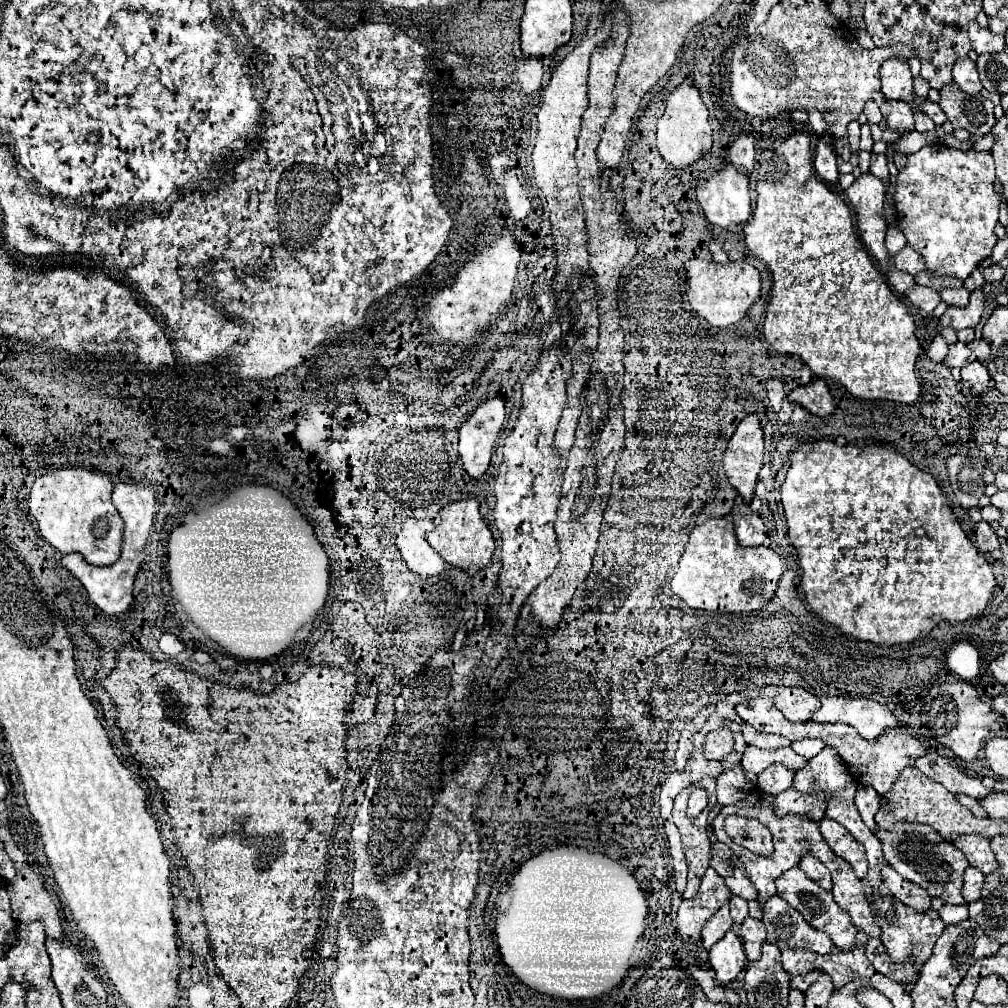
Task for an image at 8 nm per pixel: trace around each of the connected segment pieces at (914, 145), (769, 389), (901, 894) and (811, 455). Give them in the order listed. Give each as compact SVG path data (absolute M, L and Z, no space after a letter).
M912 130L912 132L904 134L904 136L898 140L898 148L896 148L896 152L906 152L906 154L912 154L912 152L920 150L922 146L936 144L936 142L938 142L938 134L936 134L936 130L928 130L928 132L918 132L918 130Z
M772 378L766 382L766 394L768 394L768 400L772 404L773 410L780 410L780 404L782 400L786 398L786 392L784 392L784 384L780 378Z
M892 866L884 868L882 880L898 902L902 902L902 904L906 904L918 912L926 912L930 908L928 892L924 888L920 888L918 884L904 880L900 874L896 874L896 870Z
M818 440L802 444L792 454L792 464L786 472L786 480L780 486L782 494L782 506L784 516L788 522L788 538L792 546L796 548L796 554L800 558L802 566L802 590L806 596L806 602L810 604L812 612L816 612L820 618L828 620L830 624L836 624L844 634L850 634L858 640L876 642L876 644L908 644L918 638L924 638L930 634L930 630L940 622L964 622L968 618L974 618L984 612L992 590L994 590L994 574L986 558L978 552L978 548L968 540L964 530L960 528L954 512L946 504L946 498L942 496L936 480L918 470L914 464L910 464L902 454L884 448L884 446L838 446L834 440Z

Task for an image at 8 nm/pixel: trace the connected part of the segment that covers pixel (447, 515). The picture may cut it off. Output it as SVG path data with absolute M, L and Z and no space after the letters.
M474 498L466 500L456 500L446 504L440 510L440 524L426 534L428 544L452 566L468 570L470 566L486 568L492 560L494 554L494 538L492 532L488 530L482 514L480 514L480 504Z

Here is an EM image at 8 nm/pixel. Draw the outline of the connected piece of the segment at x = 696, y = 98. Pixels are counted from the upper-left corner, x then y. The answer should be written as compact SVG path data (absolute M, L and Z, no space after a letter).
M682 82L676 86L668 98L666 98L666 112L658 120L658 150L662 158L672 164L672 166L690 166L690 158L702 158L704 154L710 152L712 146L712 130L708 122L708 108L704 106L698 88L692 82Z

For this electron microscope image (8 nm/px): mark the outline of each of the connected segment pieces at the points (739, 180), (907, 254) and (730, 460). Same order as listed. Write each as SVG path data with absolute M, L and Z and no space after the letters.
M726 164L708 180L700 180L696 198L710 224L728 230L732 224L744 224L750 218L748 174Z
M906 246L904 250L900 250L900 252L896 254L894 264L896 264L898 270L904 270L904 272L908 272L908 274L912 274L912 276L916 276L916 274L920 274L920 272L924 270L924 260L922 260L922 256L920 256L914 248L910 248L910 246Z
M748 414L736 428L724 452L724 472L746 504L754 496L758 472L762 468L764 436L756 414Z

